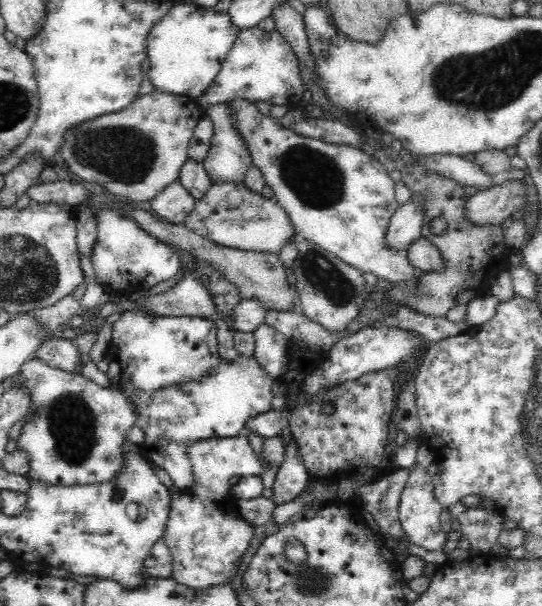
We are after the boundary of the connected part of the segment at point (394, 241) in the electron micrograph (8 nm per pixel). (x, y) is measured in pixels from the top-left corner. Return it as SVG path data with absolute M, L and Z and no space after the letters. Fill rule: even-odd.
M409 200L399 206L391 216L385 233L385 246L389 250L406 250L415 239L421 237L423 206Z

